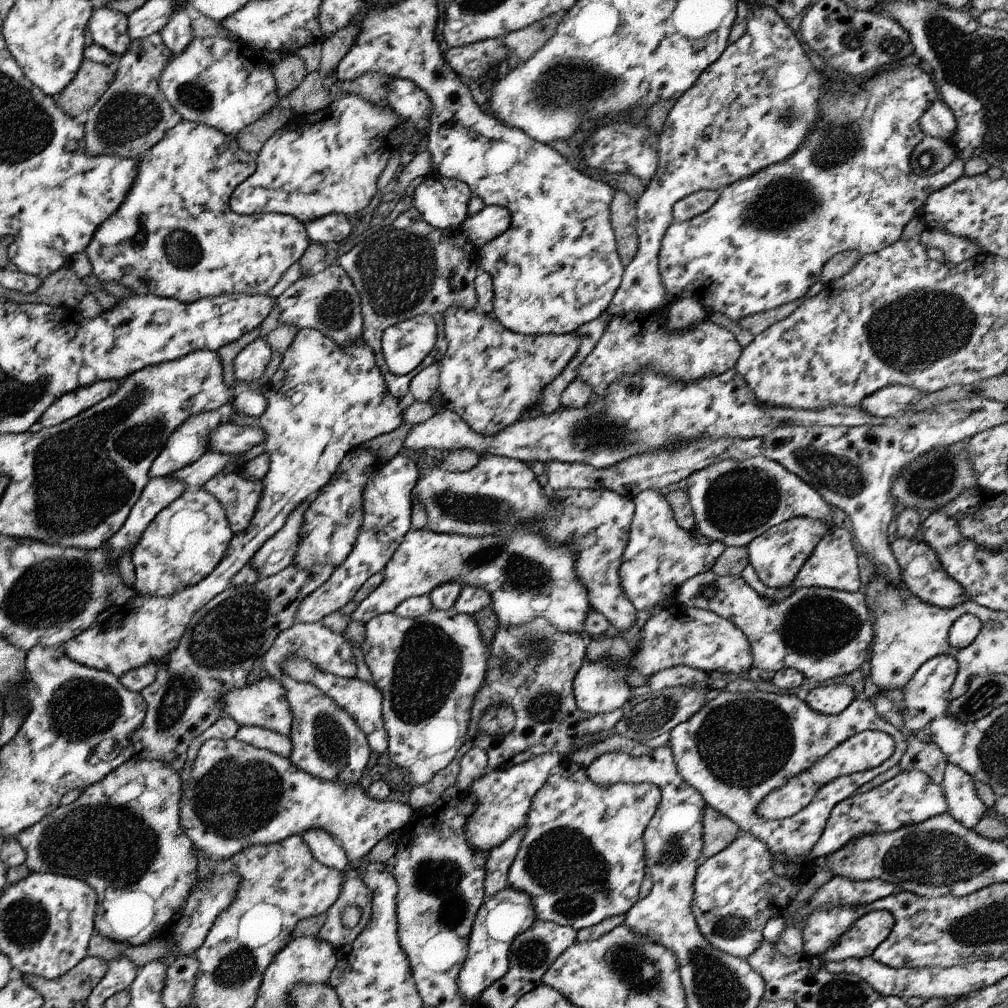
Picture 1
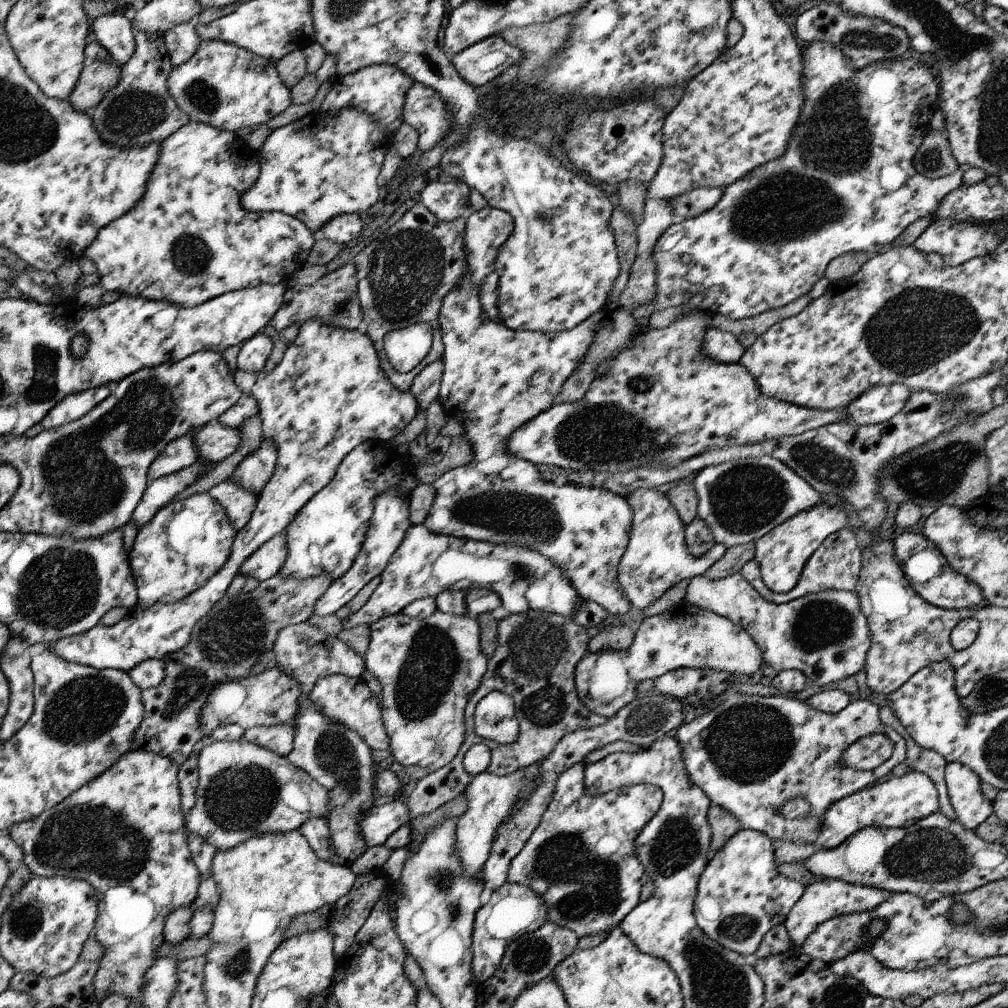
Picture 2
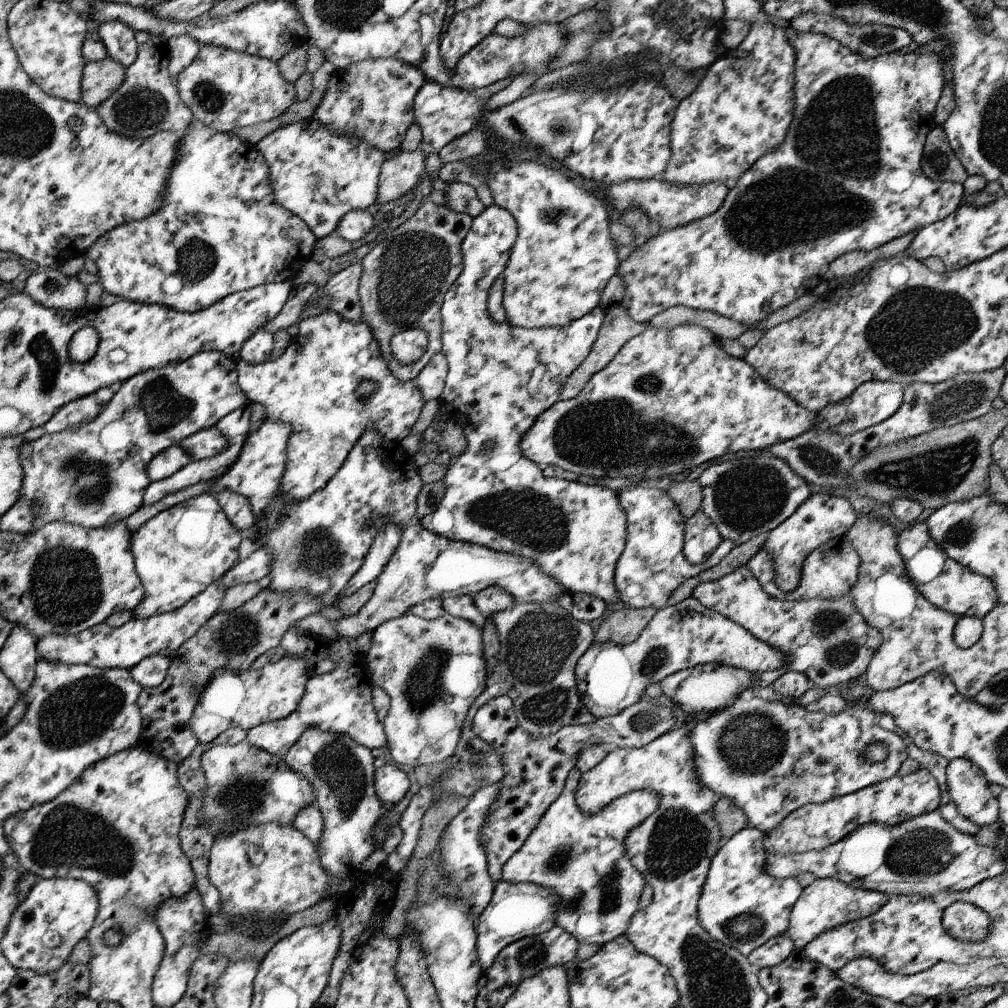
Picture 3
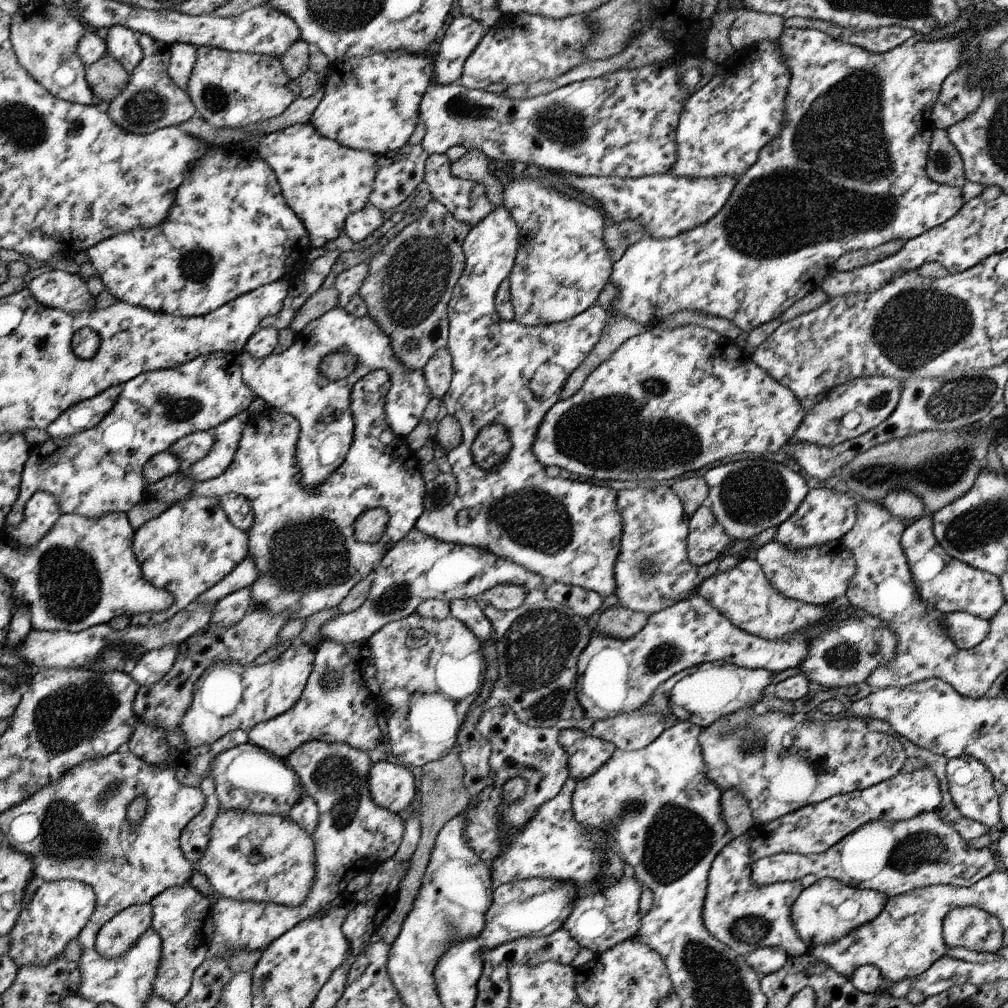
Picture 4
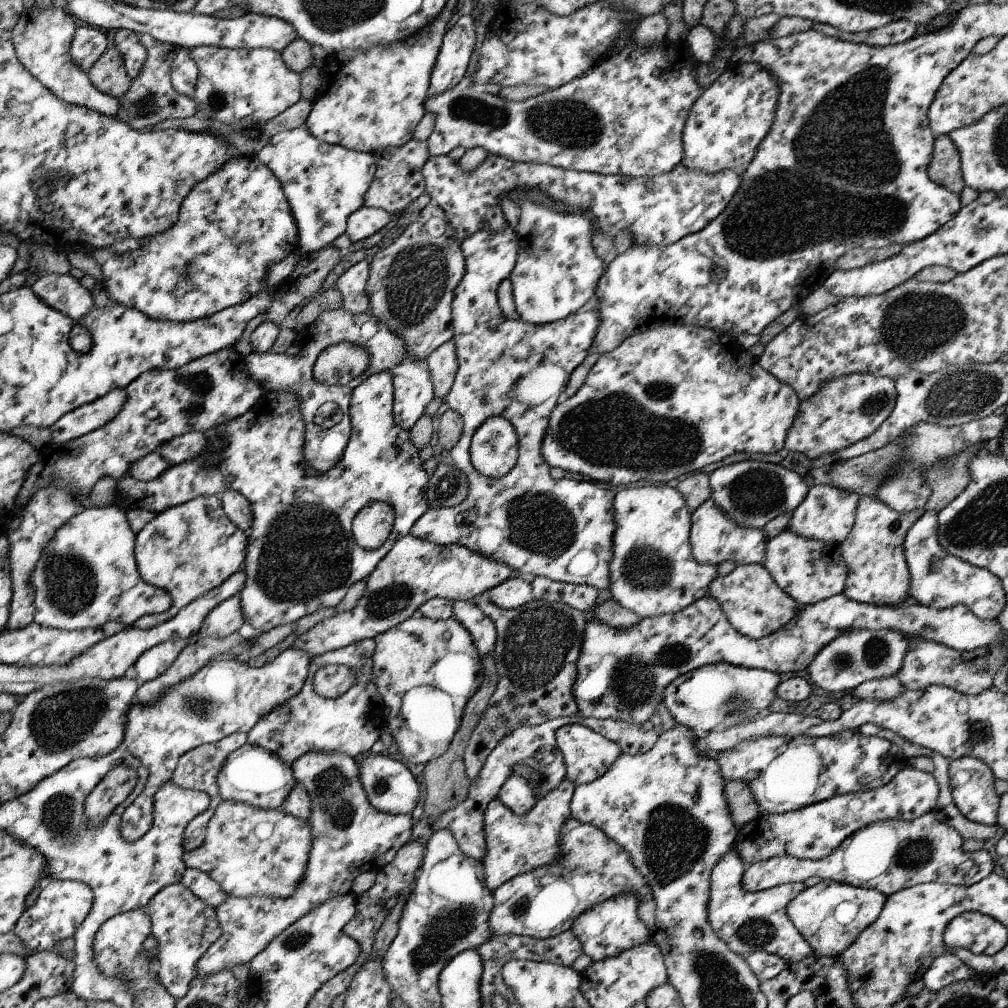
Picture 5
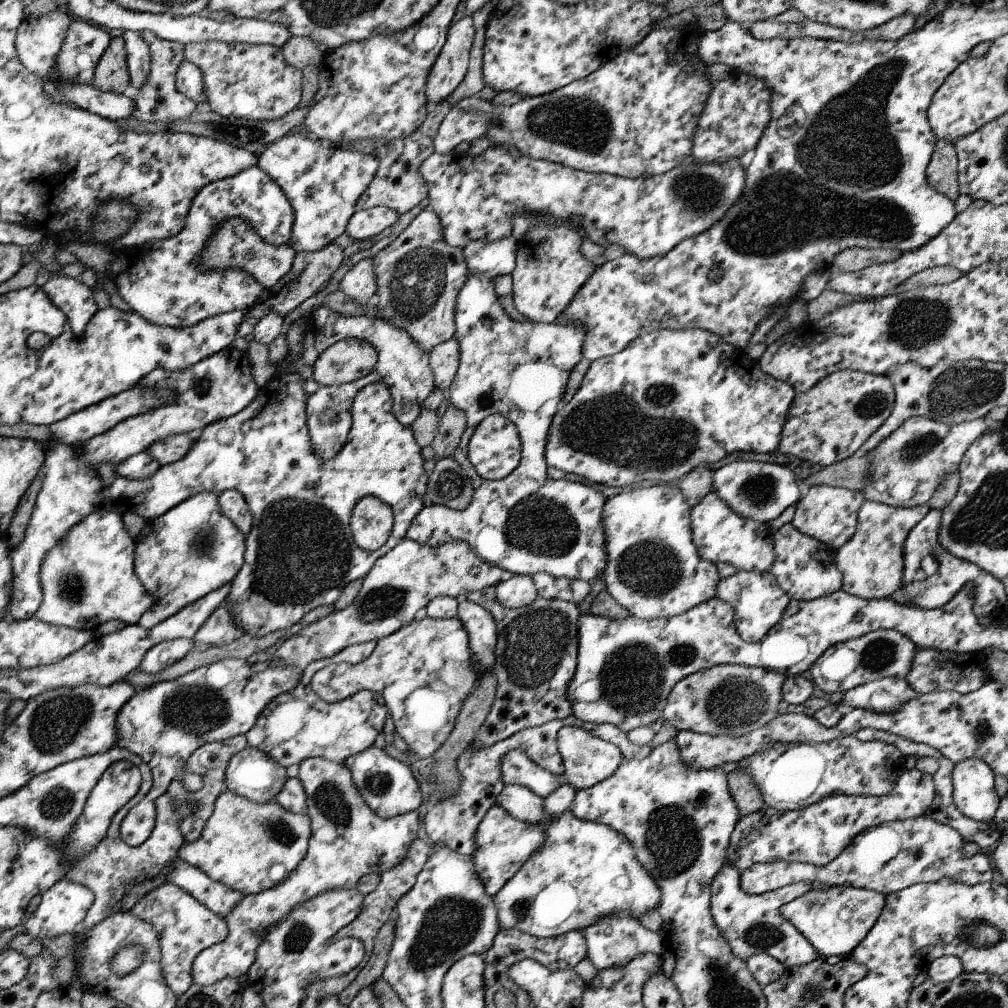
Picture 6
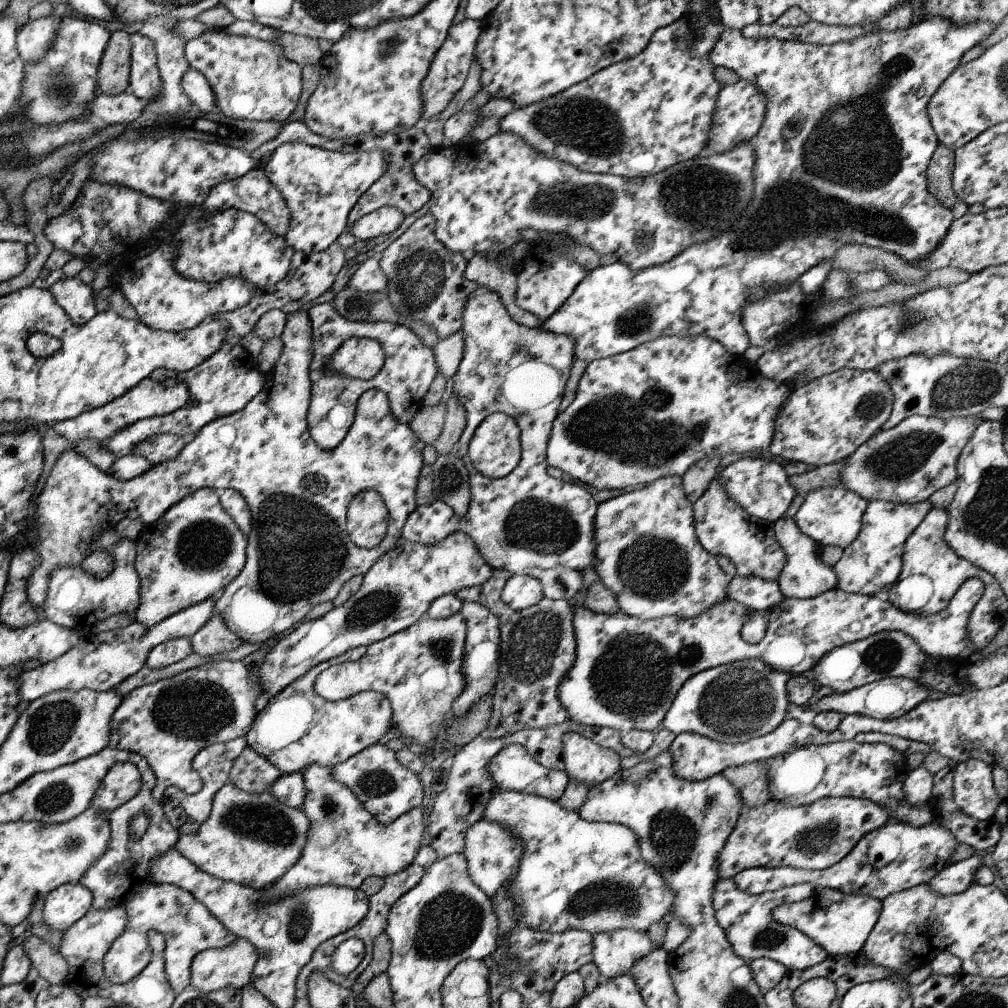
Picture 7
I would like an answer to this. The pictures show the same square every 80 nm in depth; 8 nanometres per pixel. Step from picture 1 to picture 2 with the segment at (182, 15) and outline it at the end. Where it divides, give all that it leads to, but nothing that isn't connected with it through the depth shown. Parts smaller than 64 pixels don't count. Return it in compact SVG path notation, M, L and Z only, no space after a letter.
M188 21L163 32L164 45L170 54L170 63L174 68L188 62L200 46L202 40L196 32L194 22Z

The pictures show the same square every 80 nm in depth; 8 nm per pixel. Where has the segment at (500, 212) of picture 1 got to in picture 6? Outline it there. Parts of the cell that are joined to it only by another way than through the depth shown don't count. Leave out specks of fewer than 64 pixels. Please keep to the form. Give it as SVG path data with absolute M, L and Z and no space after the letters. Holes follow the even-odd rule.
M510 236L493 243L474 241L467 244L463 248L463 255L467 259L468 279L466 284L462 287L462 290L460 290L458 296L457 318L455 320L455 325L458 330L455 332L455 337L459 340L460 358L456 376L453 378L452 384L449 386L449 400L454 406L460 407L460 410L463 410L467 416L467 425L462 433L459 447L456 450L455 459L463 466L463 469L471 478L473 484L473 497L470 504L463 511L456 511L446 505L430 504L430 506L424 506L422 512L420 512L420 514L416 516L414 522L412 522L406 534L406 538L412 539L418 544L430 545L432 547L440 547L444 543L451 540L463 540L471 545L471 548L482 558L482 560L487 561L490 565L496 565L498 568L503 570L510 570L510 572L515 575L534 576L534 574L544 571L549 575L555 576L556 578L566 577L567 579L580 579L590 582L590 580L602 578L604 568L607 566L606 530L602 528L602 514L604 512L604 506L606 506L607 500L603 498L601 492L594 491L592 486L586 486L586 484L564 479L556 480L556 482L554 482L554 479L550 478L550 476L546 474L546 468L549 466L546 466L546 462L544 462L544 448L547 448L546 440L544 440L544 438L550 434L551 424L554 422L555 415L558 414L563 396L566 394L567 383L570 382L571 372L579 364L580 359L584 358L583 344L586 342L587 326L582 325L581 323L559 325L557 322L520 322L511 317L511 315L503 307L502 302L499 300L499 295L495 291L494 282L500 275L511 274L511 272L515 269L515 260L518 253L518 247L519 242L515 240L514 236ZM494 413L500 413L508 418L508 420L511 420L517 426L521 440L521 460L519 461L519 465L508 476L506 476L506 478L503 479L485 479L484 477L481 477L474 470L472 463L469 461L469 452L467 449L469 440L474 434L475 428L478 427L488 415Z

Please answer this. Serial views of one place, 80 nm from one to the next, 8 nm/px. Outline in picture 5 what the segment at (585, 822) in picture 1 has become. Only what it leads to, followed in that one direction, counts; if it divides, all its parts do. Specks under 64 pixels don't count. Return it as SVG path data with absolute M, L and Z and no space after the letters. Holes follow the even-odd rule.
M565 778L555 789L540 797L527 815L513 813L500 799L494 799L485 812L484 834L487 849L481 858L486 873L487 887L494 893L510 879L535 868L549 865L561 857L559 838L563 824L571 816L575 784ZM624 895L616 899L608 899L602 904L591 908L590 911L582 913L574 921L570 930L576 934L584 944L584 953L586 953L594 962L612 959L620 955L624 951L628 951L634 947L640 947L644 943L653 944L651 942L652 932L640 920L638 896Z

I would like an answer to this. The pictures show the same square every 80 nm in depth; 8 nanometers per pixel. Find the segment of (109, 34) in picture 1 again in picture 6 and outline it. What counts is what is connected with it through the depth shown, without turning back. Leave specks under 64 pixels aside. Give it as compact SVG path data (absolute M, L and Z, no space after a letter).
M125 31L127 65L130 69L130 84L141 89L151 75L151 47L138 31Z

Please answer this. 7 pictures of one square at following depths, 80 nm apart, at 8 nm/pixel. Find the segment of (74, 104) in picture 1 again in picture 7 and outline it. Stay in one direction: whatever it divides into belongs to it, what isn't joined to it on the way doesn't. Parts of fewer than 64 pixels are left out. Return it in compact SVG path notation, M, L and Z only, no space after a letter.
M117 30L112 33L102 56L102 66L98 70L98 93L102 95L122 95L130 84L132 36Z

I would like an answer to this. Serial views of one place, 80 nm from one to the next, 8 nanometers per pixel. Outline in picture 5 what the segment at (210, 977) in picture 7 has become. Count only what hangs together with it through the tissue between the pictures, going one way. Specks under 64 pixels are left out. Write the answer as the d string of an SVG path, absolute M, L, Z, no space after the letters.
M317 752L304 755L290 764L295 781L307 790L311 799L311 816L308 821L311 824L314 845L311 847L310 858L307 860L307 870L303 874L301 883L296 886L295 893L287 897L228 896L216 909L223 936L212 944L200 958L198 966L195 968L195 972L199 973L200 977L216 975L225 969L230 971L238 964L251 962L286 927L333 896L342 896L350 892L352 882L362 872L372 870L372 872L377 873L382 870L387 864L392 863L398 856L398 852L412 840L413 826L412 818L409 815L381 813L379 809L375 809L371 805L367 793L364 792L363 784L360 782L359 760L361 758L353 758L341 753Z

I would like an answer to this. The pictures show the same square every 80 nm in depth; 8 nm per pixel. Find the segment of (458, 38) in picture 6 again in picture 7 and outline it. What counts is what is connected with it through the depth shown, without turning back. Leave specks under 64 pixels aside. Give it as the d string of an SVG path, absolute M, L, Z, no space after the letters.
M466 18L451 28L450 34L442 43L439 51L436 52L435 60L422 82L422 123L439 115L442 111L446 111L451 104L451 100L466 84L466 78L470 74L473 60L476 58L477 43L482 35L482 27L483 23Z

